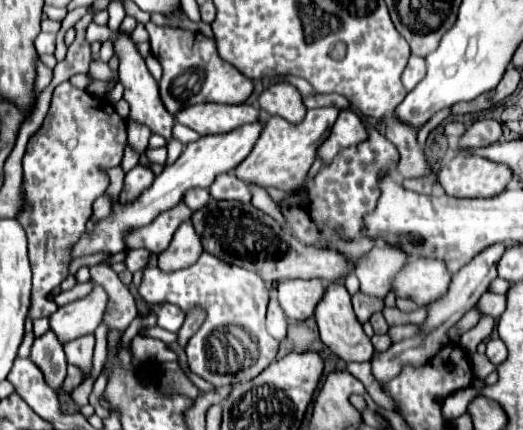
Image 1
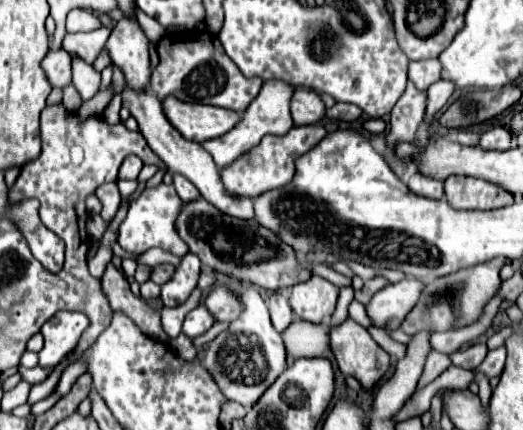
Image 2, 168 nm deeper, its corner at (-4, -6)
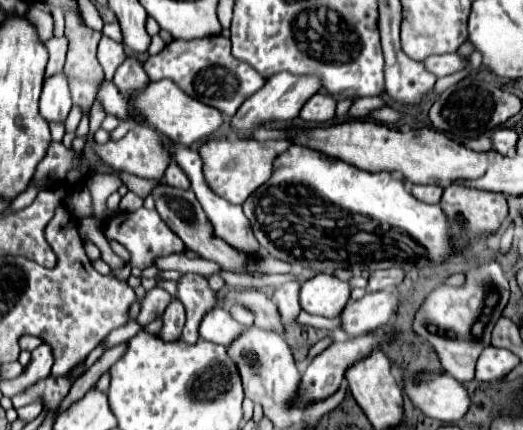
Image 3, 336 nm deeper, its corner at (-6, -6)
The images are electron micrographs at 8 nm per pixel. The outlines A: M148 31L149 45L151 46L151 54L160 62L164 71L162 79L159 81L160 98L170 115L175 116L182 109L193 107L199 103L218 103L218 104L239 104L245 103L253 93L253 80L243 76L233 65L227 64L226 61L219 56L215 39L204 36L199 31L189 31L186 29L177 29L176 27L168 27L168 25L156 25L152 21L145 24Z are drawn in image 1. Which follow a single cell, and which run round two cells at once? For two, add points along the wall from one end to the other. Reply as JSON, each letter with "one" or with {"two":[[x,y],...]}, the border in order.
{"A":"one"}

